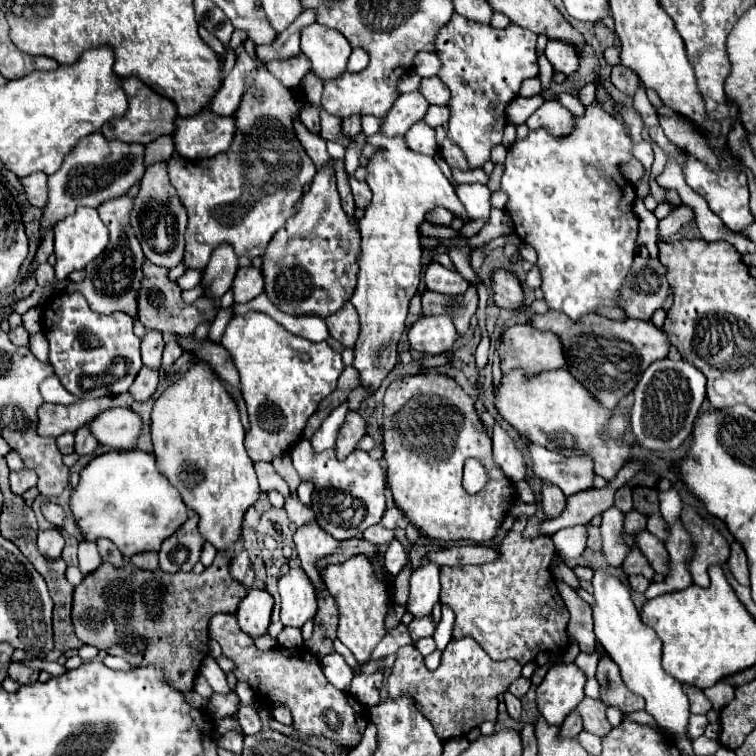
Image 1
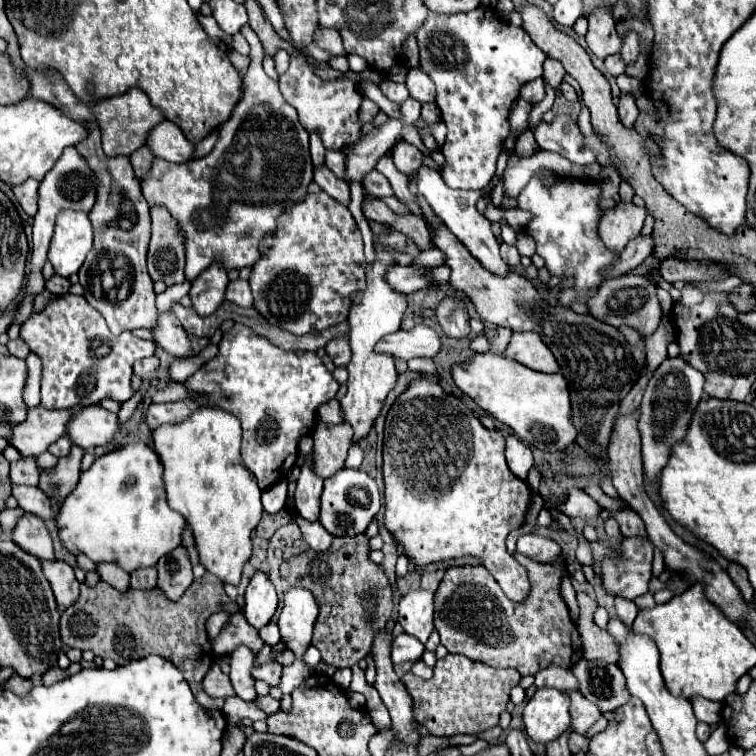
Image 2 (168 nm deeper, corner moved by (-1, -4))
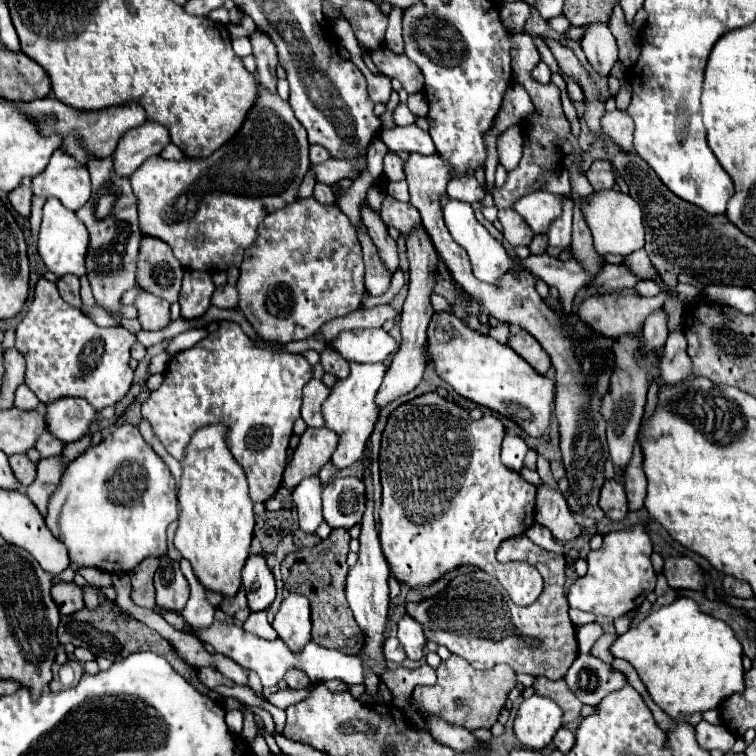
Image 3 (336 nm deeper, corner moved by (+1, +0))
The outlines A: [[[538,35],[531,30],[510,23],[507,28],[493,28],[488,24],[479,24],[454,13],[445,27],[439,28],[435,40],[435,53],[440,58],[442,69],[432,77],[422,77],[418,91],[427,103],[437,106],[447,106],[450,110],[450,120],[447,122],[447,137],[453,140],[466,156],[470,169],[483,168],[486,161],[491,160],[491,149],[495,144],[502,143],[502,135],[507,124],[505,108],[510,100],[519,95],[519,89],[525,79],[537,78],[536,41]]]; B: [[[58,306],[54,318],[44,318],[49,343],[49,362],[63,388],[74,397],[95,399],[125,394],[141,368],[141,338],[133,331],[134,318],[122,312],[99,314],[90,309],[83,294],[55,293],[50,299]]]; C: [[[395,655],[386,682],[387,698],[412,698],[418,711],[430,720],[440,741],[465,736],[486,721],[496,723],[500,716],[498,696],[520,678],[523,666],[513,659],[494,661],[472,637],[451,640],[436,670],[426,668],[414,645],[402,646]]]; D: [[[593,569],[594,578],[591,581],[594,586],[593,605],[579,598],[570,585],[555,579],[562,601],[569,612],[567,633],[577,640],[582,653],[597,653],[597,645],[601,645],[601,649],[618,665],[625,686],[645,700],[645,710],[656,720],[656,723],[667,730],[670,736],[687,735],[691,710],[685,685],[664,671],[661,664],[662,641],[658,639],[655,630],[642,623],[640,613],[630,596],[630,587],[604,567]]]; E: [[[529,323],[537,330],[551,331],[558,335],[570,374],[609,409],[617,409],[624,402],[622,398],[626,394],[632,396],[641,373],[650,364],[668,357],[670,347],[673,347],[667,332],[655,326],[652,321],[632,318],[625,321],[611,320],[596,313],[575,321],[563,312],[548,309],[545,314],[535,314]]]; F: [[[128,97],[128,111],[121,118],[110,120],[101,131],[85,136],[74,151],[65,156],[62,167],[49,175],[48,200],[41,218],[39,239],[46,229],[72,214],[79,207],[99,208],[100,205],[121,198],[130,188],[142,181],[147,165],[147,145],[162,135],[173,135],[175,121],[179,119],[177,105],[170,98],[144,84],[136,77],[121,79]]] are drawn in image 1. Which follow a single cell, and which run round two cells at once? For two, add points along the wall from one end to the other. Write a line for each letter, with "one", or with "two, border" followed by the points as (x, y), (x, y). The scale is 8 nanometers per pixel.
A: two, border (437, 74), (449, 90), (450, 97), (447, 104)
B: one
C: one
D: two, border (593, 605), (593, 633), (598, 643)
E: one
F: two, border (101, 130), (109, 139), (117, 138), (127, 142), (135, 141), (146, 145)

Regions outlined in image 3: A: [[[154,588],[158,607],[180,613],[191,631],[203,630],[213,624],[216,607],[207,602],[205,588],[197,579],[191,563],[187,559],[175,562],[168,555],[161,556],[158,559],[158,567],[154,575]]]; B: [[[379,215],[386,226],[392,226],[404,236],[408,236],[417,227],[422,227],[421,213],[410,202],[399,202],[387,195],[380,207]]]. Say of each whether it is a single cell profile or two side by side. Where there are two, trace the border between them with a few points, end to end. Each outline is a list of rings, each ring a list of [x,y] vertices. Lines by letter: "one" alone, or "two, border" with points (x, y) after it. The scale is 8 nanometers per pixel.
A: two, border (179, 561), (180, 569), (189, 586), (188, 600), (180, 612)
B: one

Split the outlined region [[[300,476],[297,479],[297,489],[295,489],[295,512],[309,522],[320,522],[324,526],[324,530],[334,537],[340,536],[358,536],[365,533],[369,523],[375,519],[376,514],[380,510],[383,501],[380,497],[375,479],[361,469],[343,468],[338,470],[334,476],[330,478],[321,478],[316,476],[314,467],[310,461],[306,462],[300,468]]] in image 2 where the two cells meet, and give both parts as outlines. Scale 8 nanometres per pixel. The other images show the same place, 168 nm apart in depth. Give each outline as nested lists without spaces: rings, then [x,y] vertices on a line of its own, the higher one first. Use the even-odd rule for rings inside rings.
[[[310,461],[300,468],[295,489],[295,512],[309,522],[318,522],[320,515],[320,497],[323,492],[324,478],[316,476]]]
[[[343,468],[338,470],[334,476],[324,479],[318,521],[324,526],[324,530],[334,537],[358,536],[365,533],[382,504],[383,501],[374,478],[361,469]]]

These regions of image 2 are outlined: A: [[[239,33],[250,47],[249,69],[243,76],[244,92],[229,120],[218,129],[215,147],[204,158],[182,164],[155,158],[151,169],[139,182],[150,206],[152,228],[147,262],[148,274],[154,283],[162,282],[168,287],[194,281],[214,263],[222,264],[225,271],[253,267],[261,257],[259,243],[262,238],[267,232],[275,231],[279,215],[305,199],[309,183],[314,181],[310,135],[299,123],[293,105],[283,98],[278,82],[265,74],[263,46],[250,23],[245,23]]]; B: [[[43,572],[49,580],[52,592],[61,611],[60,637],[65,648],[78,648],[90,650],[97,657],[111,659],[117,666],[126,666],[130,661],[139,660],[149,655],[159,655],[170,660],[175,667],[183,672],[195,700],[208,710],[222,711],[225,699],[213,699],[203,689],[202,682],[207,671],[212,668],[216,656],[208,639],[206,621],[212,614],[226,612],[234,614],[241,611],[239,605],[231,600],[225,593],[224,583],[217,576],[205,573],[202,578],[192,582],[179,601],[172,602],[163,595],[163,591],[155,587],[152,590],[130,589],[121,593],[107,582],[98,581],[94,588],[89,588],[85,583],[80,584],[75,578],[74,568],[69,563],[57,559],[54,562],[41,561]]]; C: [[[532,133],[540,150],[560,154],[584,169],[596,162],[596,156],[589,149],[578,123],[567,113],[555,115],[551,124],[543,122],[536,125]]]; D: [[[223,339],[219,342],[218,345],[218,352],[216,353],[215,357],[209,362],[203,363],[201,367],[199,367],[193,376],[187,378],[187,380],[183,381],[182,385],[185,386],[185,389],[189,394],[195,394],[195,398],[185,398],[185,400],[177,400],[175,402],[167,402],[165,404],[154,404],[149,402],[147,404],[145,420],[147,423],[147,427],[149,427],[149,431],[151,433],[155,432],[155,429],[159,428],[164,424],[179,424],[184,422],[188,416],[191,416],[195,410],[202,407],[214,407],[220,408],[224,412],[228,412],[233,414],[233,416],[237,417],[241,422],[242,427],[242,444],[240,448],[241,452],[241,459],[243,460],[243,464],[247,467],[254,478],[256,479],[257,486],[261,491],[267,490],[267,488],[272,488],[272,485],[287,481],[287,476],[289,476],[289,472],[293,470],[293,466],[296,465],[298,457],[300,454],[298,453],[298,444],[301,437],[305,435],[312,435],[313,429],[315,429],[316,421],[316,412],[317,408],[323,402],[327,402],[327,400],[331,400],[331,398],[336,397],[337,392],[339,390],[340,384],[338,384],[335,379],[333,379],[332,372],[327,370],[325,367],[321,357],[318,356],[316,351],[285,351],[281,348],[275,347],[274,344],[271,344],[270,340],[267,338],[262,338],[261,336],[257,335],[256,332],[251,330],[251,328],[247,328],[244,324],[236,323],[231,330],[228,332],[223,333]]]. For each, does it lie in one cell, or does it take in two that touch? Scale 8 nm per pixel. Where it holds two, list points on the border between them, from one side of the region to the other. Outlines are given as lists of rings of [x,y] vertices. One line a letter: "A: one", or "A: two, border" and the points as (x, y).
A: two, border (150, 207), (153, 205), (164, 207), (183, 236), (185, 259), (183, 272), (186, 280)
B: two, border (80, 584), (77, 601), (61, 612)
C: one
D: one

